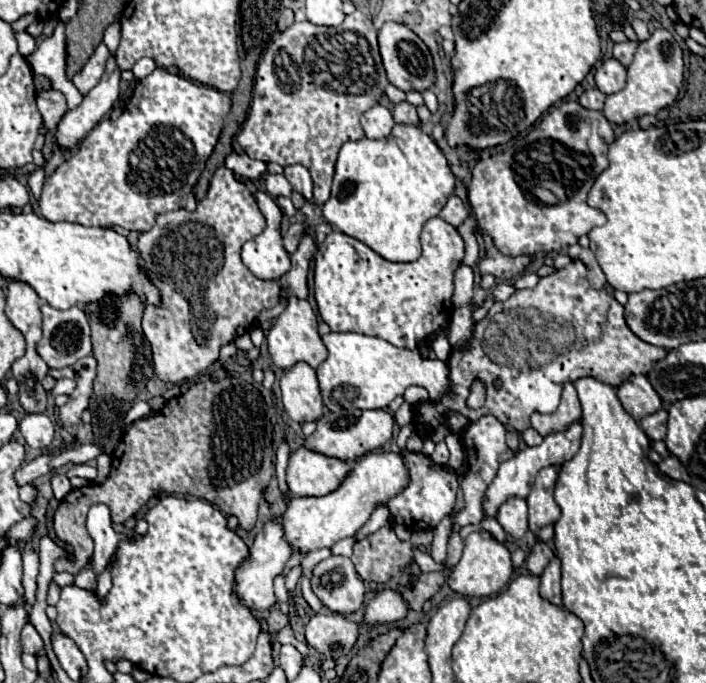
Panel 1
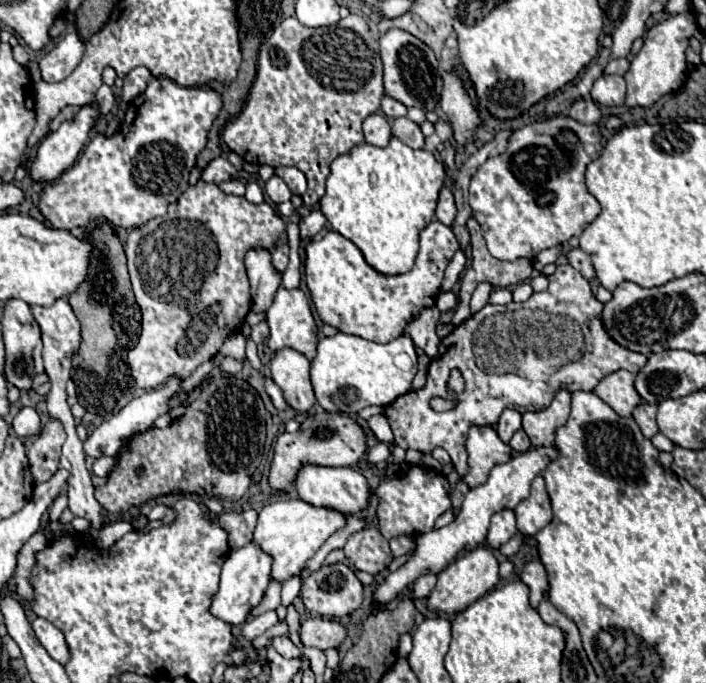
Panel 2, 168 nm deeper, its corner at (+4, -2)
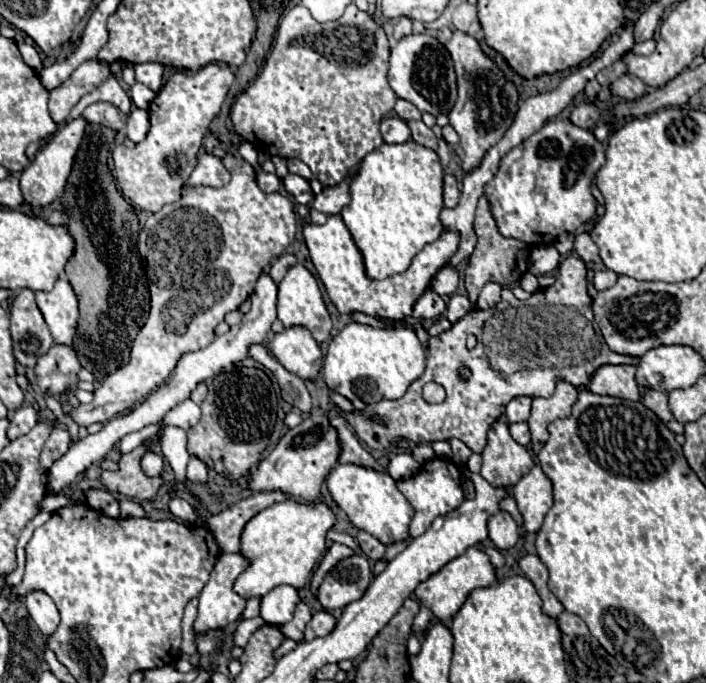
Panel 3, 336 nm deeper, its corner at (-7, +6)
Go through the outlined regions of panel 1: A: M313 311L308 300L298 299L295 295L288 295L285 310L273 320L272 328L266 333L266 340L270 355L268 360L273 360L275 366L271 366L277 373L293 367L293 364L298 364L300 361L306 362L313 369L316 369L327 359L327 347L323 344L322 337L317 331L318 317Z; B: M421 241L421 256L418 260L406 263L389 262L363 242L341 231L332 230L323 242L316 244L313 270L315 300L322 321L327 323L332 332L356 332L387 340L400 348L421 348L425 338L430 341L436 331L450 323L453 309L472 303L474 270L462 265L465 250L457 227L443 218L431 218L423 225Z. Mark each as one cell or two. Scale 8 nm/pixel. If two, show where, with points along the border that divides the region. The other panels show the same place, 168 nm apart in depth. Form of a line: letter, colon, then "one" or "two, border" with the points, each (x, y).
A: one
B: two, border (461, 265), (453, 274), (451, 294), (453, 308)

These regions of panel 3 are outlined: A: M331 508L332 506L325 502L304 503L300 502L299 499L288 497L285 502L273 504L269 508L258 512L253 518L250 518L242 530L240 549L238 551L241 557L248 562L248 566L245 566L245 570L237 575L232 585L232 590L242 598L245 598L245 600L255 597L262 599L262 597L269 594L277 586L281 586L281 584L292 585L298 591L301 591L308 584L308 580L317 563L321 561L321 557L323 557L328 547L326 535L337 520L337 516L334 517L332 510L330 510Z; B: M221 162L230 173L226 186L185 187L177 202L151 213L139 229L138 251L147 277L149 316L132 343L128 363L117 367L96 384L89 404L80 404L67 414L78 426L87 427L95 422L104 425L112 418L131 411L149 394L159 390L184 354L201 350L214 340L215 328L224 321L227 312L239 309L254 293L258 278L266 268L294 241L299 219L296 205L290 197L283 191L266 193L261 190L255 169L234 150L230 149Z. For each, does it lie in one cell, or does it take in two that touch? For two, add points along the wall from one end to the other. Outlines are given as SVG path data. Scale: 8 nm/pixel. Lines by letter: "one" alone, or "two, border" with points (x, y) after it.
A: one
B: one

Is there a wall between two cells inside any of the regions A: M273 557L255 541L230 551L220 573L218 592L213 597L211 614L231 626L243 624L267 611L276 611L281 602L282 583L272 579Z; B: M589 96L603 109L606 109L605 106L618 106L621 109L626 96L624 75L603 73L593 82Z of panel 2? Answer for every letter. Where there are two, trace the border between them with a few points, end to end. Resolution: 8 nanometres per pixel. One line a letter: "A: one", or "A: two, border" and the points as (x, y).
A: two, border (272, 579), (266, 587), (259, 604), (249, 615), (251, 617)
B: one

